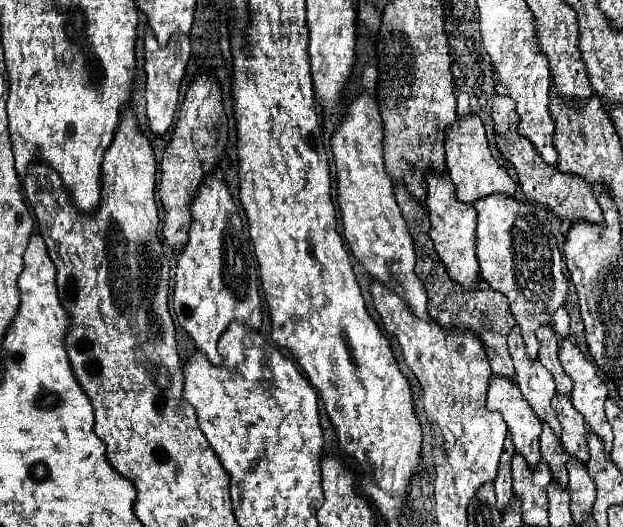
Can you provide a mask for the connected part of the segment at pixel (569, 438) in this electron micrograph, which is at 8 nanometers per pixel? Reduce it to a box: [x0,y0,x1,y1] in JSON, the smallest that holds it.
[552,394,588,462]

